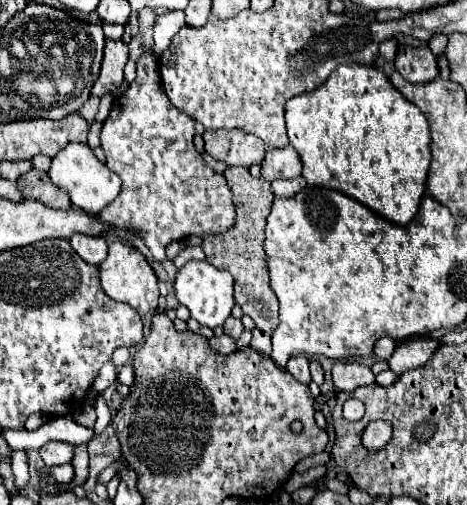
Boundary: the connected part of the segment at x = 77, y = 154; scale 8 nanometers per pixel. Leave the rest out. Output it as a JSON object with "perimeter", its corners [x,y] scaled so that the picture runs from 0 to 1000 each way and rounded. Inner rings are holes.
{"perimeter":[[[146,283],[116,315],[103,339],[116,366],[137,374],[150,386],[154,406],[180,414],[184,422],[210,426],[253,382],[257,382],[257,350],[240,343],[218,319],[206,315],[197,295],[180,283]]]}

